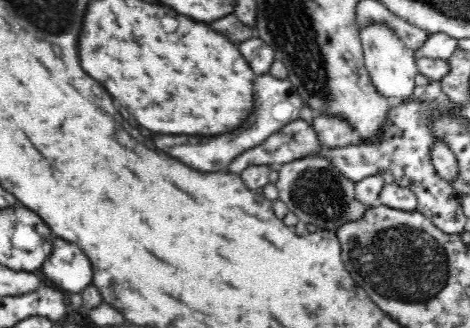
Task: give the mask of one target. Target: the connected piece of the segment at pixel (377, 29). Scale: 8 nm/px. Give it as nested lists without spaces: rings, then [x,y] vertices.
[[[384,22],[369,24],[360,30],[361,44],[363,47],[365,68],[369,71],[370,79],[377,92],[385,98],[402,102],[410,98],[415,88],[415,76],[418,70],[415,56],[410,48],[391,30]]]

